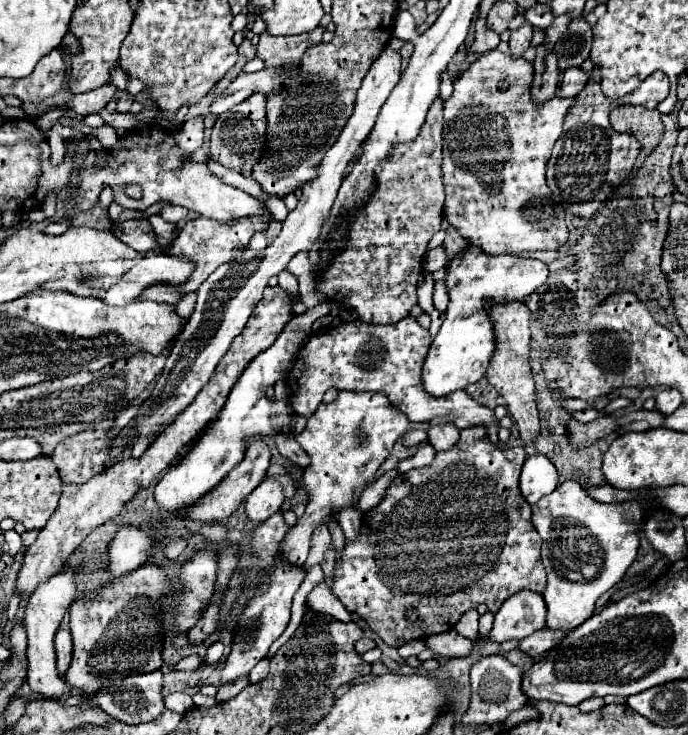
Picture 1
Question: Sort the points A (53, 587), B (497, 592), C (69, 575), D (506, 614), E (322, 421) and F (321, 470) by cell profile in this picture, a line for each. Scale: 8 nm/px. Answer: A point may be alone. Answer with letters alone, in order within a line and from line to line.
A C
B
D
E F

